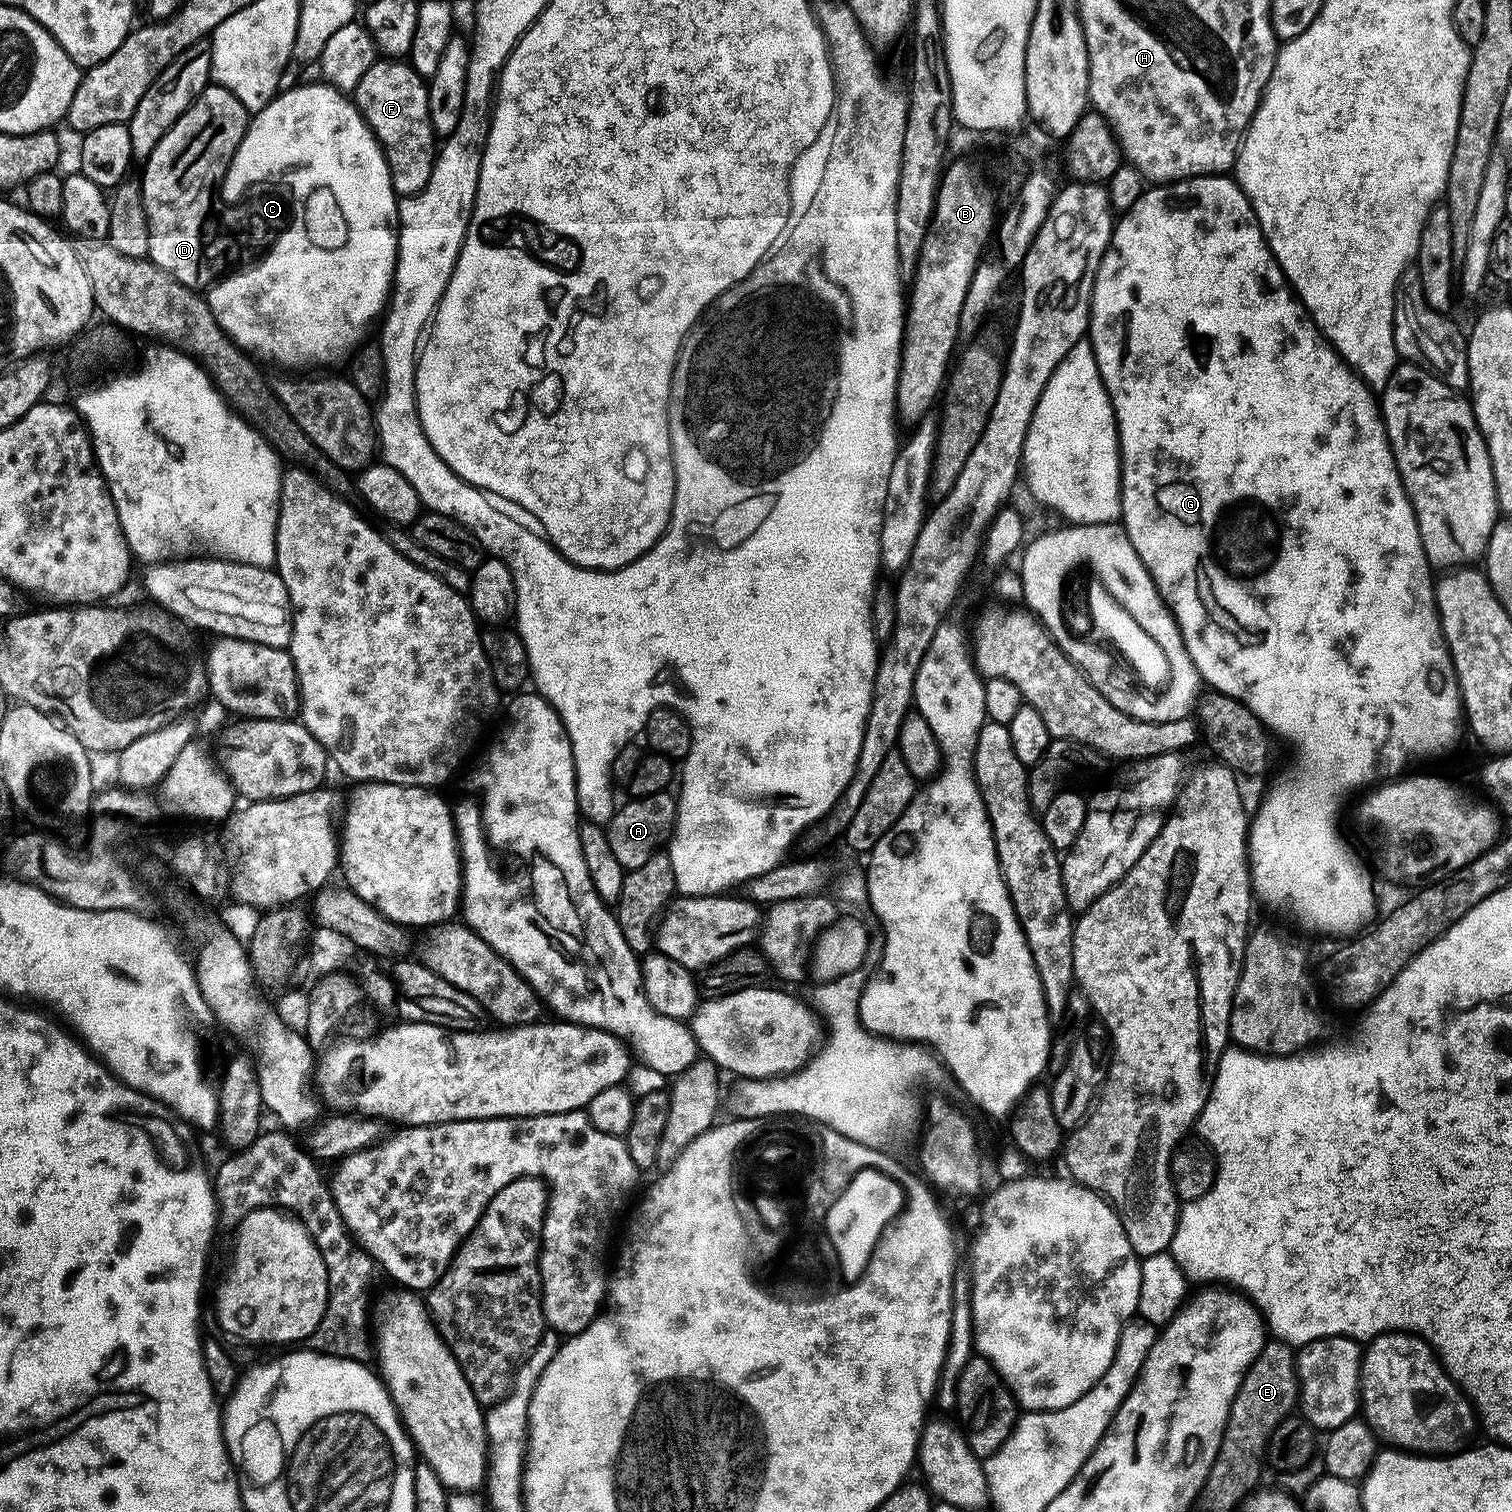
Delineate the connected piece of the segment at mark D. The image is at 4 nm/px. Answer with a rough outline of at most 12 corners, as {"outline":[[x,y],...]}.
{"outline":[[209,83],[143,161],[147,259],[229,267],[218,208],[250,113]]}

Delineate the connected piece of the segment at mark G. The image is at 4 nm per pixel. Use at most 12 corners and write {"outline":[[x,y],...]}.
{"outline":[[1231,175],[1115,221],[1122,532],[1209,689],[1455,737],[1377,397]]}

